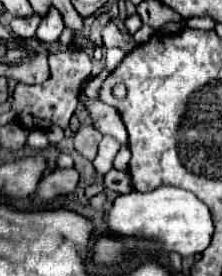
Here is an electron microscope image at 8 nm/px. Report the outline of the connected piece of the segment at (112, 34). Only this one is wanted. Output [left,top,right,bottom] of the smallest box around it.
[102,22,136,52]

